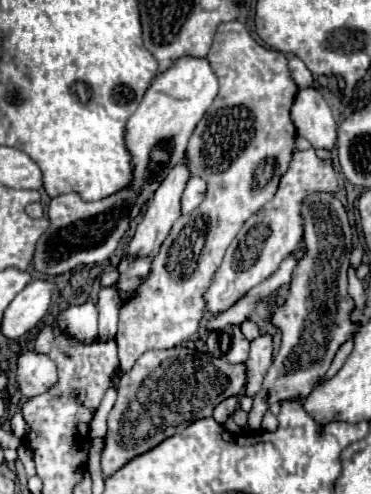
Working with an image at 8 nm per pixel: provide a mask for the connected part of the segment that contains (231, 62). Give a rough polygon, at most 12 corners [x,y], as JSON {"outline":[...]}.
{"outline":[[219,24],[219,94],[185,152],[207,182],[121,308],[125,372],[175,348],[295,148],[285,54]]}

